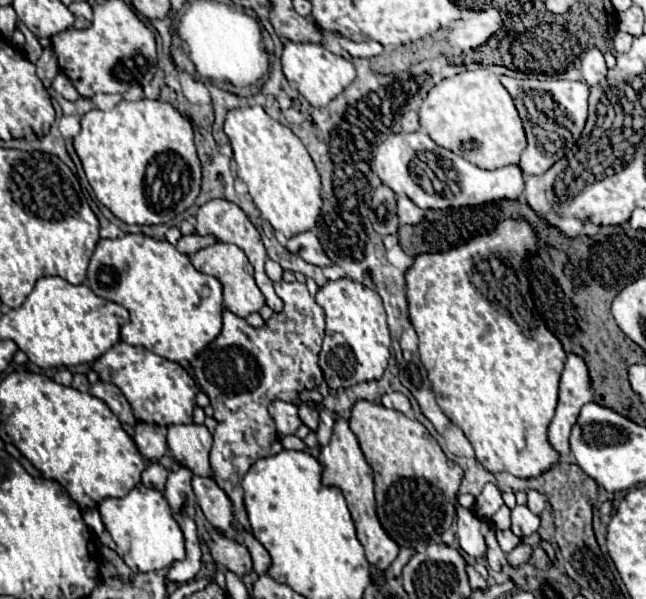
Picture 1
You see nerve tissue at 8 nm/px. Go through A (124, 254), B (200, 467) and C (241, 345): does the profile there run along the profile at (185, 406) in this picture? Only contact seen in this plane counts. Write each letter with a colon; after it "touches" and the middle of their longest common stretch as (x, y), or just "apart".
A: touches (154, 353)
B: touches (180, 423)
C: touches (195, 380)

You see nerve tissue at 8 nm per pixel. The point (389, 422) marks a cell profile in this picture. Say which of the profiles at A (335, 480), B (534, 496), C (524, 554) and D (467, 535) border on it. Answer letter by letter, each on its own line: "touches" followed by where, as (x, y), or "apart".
A: touches (373, 485)
B: apart
C: apart
D: touches (456, 514)

